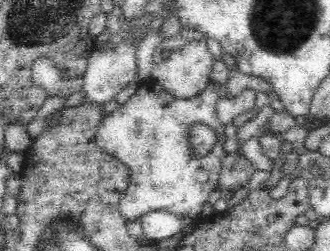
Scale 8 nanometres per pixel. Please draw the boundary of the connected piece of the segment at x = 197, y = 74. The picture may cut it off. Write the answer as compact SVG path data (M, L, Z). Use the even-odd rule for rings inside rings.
M187 42L166 60L156 60L150 81L178 100L198 96L213 83L210 80L213 56L206 42Z

